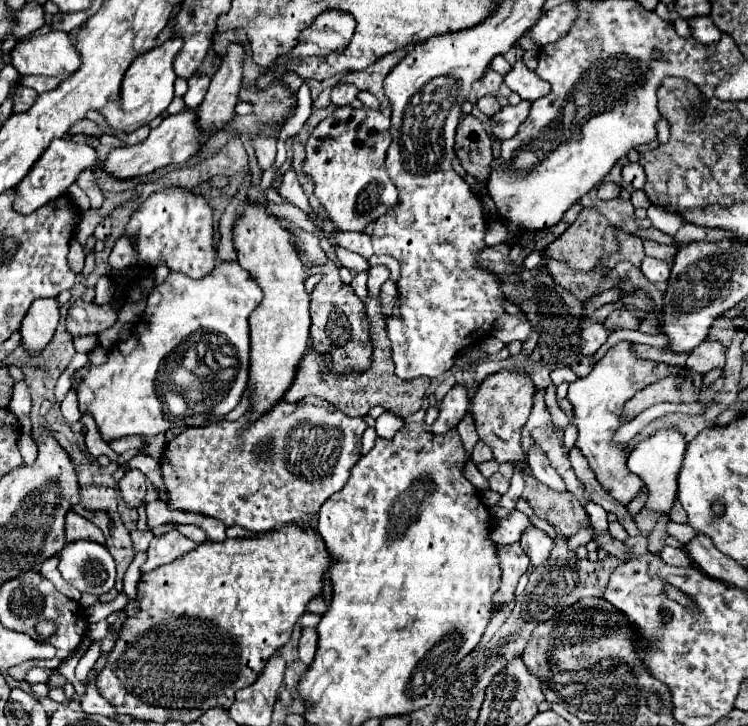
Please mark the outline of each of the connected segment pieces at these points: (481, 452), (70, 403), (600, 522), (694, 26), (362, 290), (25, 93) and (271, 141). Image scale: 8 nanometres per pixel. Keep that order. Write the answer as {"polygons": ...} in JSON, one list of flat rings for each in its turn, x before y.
{"polygons":[[[478,440,474,446,474,464,486,462,486,460,492,460,492,450,482,440]],[[72,390,66,394,66,400,62,402,62,416,66,422,78,422,80,420,80,410,76,406,76,396]],[[588,502,586,504,586,512,588,512,588,518,590,518,590,524,592,528,596,530,596,534,604,534,608,530,608,520,606,520,606,510,594,502]],[[710,16,690,18,688,24,690,24,690,30,692,30,692,36,694,36,700,44,716,46,716,44,720,42,720,38,722,38,722,32,714,26,714,22,712,22]],[[360,272,360,274,356,274,354,276,354,280,352,280,352,288,354,288,354,292,358,294,358,298,362,300,362,304,366,306,366,300,368,300,368,286,366,286,366,280,368,280,368,274,366,272]],[[20,86,20,88,16,90,16,94,14,94,14,112,26,112,26,110,34,104,36,96,38,96,38,94,36,94,32,88]],[[254,136,254,138,250,138,250,142,254,146,254,152,256,152,260,168,268,170,272,166,272,162,274,162,274,156,276,156,276,138]]]}

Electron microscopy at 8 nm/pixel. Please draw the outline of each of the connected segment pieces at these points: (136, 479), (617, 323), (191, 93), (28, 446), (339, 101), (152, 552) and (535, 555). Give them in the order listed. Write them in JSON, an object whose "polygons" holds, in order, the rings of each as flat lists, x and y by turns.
{"polygons":[[[128,470,118,482,126,508,138,508,146,500,146,476,140,470]],[[626,308,612,312,610,316,608,316,608,320,606,320,608,330,638,330,640,322,642,322,642,320]],[[194,74,188,80,188,92,184,94,184,102,186,102,188,108,200,106,200,102,204,100,204,94,208,90,208,84,210,84,210,78,204,76,204,74]],[[20,434,20,438,18,438,18,448,20,448,20,454,22,454,22,458,24,458,24,464,32,464,32,462,36,460,38,448,36,448,36,442,32,440,32,436]],[[338,84,332,88,332,104,334,106,342,106,342,104,350,104,356,98,358,90,352,84]],[[178,530,167,532,164,536,154,538,150,542,150,548,146,552,148,558,140,566,140,570,142,572,150,572,150,570,162,566,164,562,172,562,176,558,183,556,192,548,194,548,194,542,182,535]],[[530,526,520,536,520,544,528,552,530,562,536,568,536,566,542,566,548,560,548,554,550,554,550,548,552,548,552,538,546,532]]]}

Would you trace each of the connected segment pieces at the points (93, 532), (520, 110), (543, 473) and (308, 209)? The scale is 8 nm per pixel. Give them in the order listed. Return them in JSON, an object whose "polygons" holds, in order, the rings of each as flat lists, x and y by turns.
{"polygons":[[[70,510,66,514,66,540,74,542,76,538,92,538,94,542,104,544,104,534,100,534,100,530,92,526,92,522,84,522,84,518]],[[520,102,518,106,504,106,492,116,492,136,496,140,512,138,518,132,518,126,528,116,530,102]],[[534,444,534,446,528,450,526,462,528,462,528,466,530,466,530,470,532,470,532,474,534,474,536,480,540,480,542,484,546,484,548,488,552,488,552,490,556,490,556,492,566,492,566,486,564,486,562,478,560,478,558,472,550,466,544,450,542,450,538,444]],[[290,170,284,174,284,180,282,180,282,188,278,190,278,196,296,204,300,210,304,210,304,214,310,218,310,222,316,224,316,218,314,218,314,210,312,206,308,204,308,198,304,196,304,192,300,190,300,184,296,182,296,174,292,174]]]}

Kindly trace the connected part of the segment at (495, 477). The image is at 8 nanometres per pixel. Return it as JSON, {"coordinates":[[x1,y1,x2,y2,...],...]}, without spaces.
{"coordinates":[[494,472,494,474,488,478,488,484,490,484,490,490,494,490,494,492,498,492,498,494,504,494,504,492,510,488,510,482,506,482,500,472]]}

